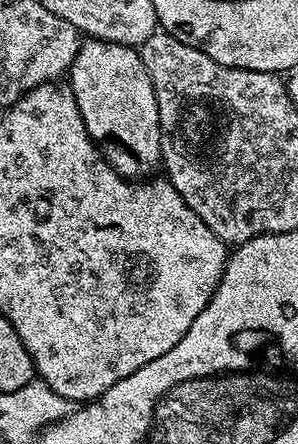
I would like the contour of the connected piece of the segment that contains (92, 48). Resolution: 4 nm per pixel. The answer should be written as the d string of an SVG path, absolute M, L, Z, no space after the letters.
M86 39L75 54L73 65L69 67L67 87L79 106L79 114L87 126L87 134L97 145L104 146L105 159L122 178L149 178L156 173L153 172L156 168L158 171L161 164L159 110L155 102L155 90L151 86L151 78L143 66L137 48L108 44L106 40Z

